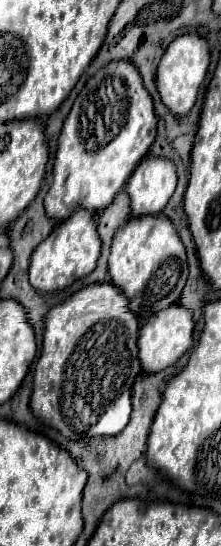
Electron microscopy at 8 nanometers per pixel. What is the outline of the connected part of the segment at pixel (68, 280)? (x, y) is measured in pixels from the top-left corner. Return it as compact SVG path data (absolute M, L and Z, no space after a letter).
M77 207L77 211L57 225L51 235L39 243L35 253L31 255L29 267L29 283L33 289L43 293L53 293L69 287L73 281L89 275L95 269L99 259L99 233L95 231L95 213L85 207Z

